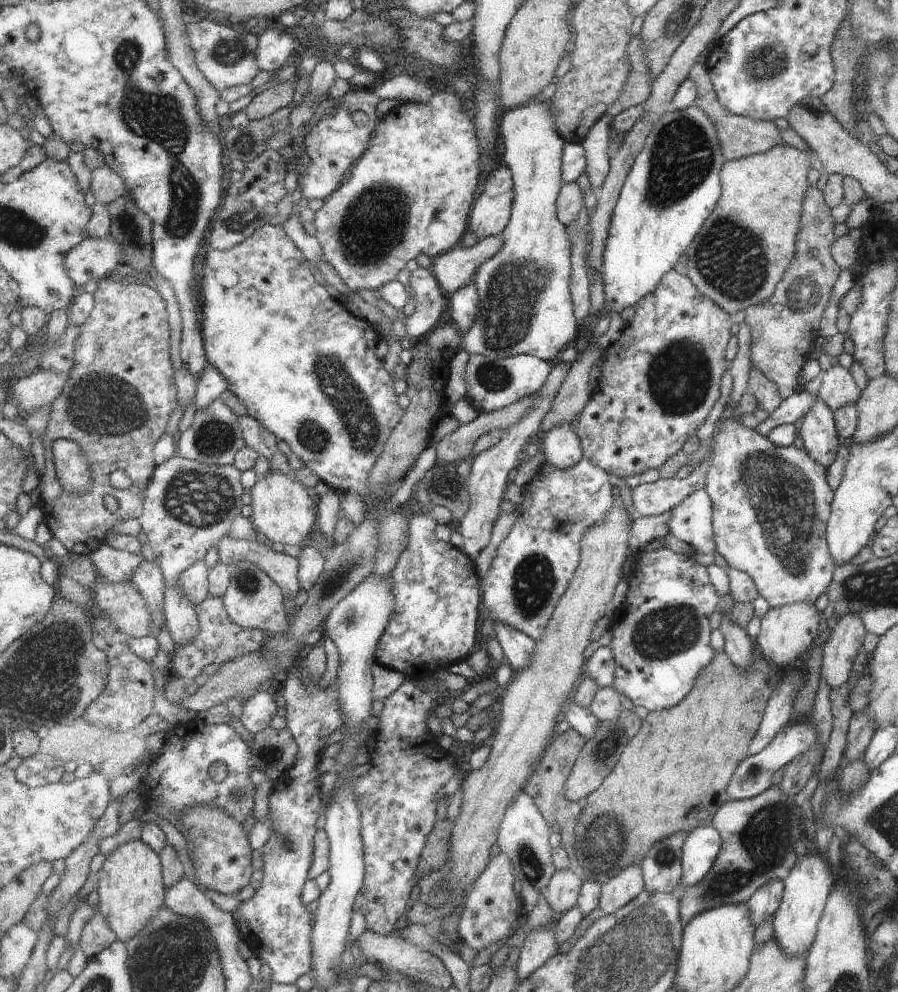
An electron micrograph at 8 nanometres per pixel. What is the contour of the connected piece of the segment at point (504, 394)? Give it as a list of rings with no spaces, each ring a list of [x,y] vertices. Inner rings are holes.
[[[471,355],[467,364],[467,393],[474,406],[491,413],[512,406],[515,402],[530,398],[547,384],[554,372],[554,363],[536,355],[516,355],[510,358],[495,359],[486,355]]]

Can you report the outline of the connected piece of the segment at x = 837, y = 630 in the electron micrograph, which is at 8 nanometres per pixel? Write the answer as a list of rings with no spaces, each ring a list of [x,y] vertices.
[[[856,608],[841,616],[824,644],[819,684],[825,681],[830,690],[840,688],[850,678],[854,659],[863,650],[867,632],[860,614],[855,612]]]

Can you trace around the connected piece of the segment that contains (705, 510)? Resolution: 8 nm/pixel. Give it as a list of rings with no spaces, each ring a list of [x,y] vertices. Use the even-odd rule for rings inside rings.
[[[700,489],[674,509],[670,530],[698,552],[714,554],[716,542],[713,521],[714,503],[707,491]]]

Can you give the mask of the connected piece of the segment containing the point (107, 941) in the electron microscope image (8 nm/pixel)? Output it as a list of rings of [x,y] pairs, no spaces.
[[[98,911],[98,916],[94,916],[88,922],[88,926],[83,928],[80,945],[89,959],[103,953],[118,941],[116,932],[110,926],[111,924],[106,920],[106,916]]]

